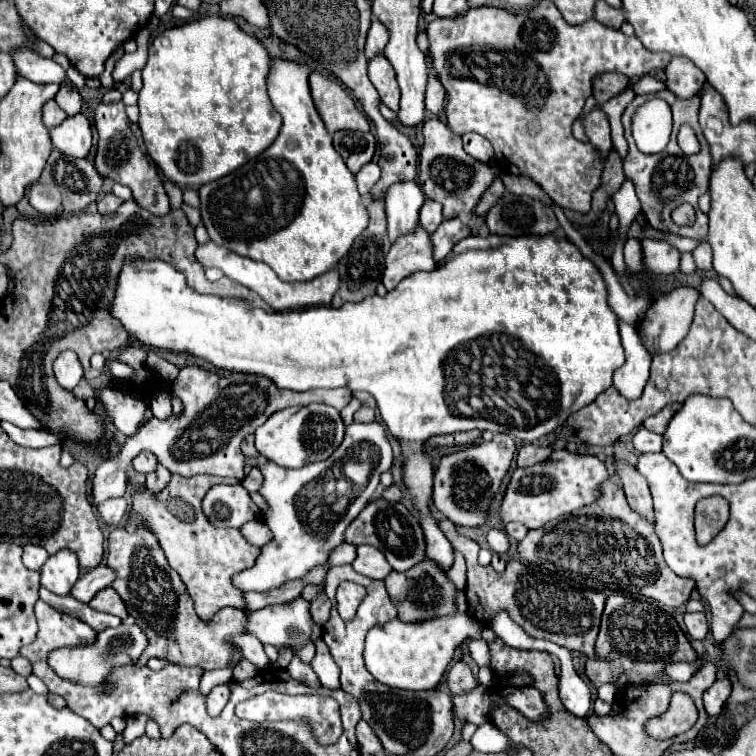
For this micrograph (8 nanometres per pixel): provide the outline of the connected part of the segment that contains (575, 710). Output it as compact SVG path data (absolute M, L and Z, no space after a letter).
M548 642L546 648L550 654L556 654L562 662L562 672L560 672L560 698L562 704L566 706L568 712L572 712L574 716L584 718L590 710L590 688L588 684L578 676L574 662L572 662L572 654L566 648L560 648L552 642Z

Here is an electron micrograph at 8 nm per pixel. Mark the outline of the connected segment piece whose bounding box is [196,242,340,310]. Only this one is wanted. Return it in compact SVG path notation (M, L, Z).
M212 242L200 244L196 248L196 260L204 268L220 268L234 282L240 282L246 288L250 288L256 294L260 294L264 298L264 302L270 308L274 308L274 310L302 310L302 308L308 308L308 306L330 304L330 300L336 294L338 284L340 284L340 278L338 278L338 272L336 270L330 270L326 274L320 274L318 278L314 278L310 282L290 282L290 284L286 284L280 278L276 278L276 274L268 266L264 266L264 264L252 260L252 258L244 258L240 254L232 254L232 250L224 250L224 246L216 246Z

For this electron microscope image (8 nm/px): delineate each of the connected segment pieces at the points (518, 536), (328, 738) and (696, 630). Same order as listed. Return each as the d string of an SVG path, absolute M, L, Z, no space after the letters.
M510 522L510 524L506 524L506 528L504 528L504 532L512 538L512 540L516 540L516 542L520 542L524 536L526 536L526 526L522 526L522 524L518 524L518 522Z
M264 692L256 698L248 698L236 706L236 716L252 722L266 722L266 720L310 720L314 734L320 744L328 746L334 744L340 734L342 734L342 722L340 722L340 706L334 698L330 696L320 696L320 694L302 694L302 696L288 696L280 692Z
M684 614L684 624L686 624L688 634L694 640L704 640L706 634L710 632L710 626L704 614Z

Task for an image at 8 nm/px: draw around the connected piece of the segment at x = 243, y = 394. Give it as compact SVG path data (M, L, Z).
M186 366L180 370L173 381L171 391L184 402L184 412L180 416L172 416L170 420L150 418L146 424L138 428L138 434L126 438L120 454L112 460L106 460L98 466L92 478L92 496L96 504L112 496L124 496L126 492L126 470L130 462L142 450L152 450L162 466L166 466L172 474L196 476L196 474L214 474L214 476L244 476L244 456L240 452L240 442L246 434L252 434L258 426L266 422L266 418L288 406L304 406L312 402L324 402L342 410L352 398L350 390L308 390L308 392L292 392L280 390L274 382L262 376L252 374L228 374L218 376L204 368Z

